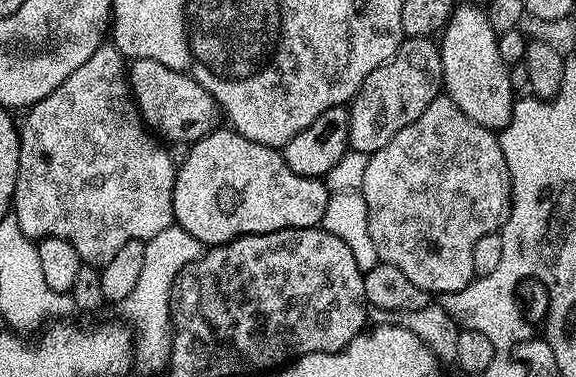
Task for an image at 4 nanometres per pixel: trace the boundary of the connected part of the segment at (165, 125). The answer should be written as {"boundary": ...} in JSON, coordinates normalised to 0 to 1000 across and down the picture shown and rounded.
{"boundary":[[[236,159],[224,172],[222,210],[233,273],[240,281],[255,340],[290,374],[335,377],[354,366],[380,337],[382,289],[378,273],[332,202],[299,186],[269,159]]]}

